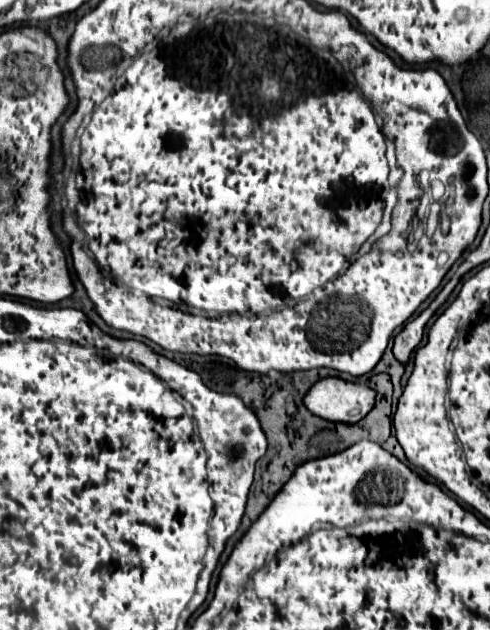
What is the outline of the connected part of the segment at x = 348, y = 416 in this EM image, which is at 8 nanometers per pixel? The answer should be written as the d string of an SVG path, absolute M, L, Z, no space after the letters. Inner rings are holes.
M325 377L309 389L305 395L305 407L317 417L353 425L373 409L375 395L377 391L369 385Z

